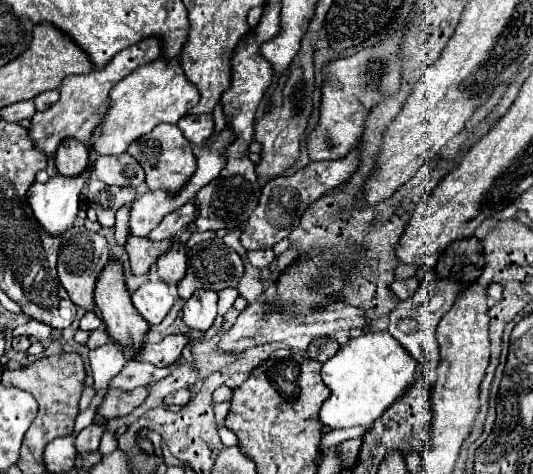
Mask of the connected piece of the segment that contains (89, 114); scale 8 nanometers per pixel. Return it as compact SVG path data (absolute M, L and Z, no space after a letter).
M145 38L125 50L121 50L119 54L115 54L111 58L111 62L101 68L101 70L93 70L89 74L75 74L75 76L67 76L65 82L61 84L61 98L57 104L49 106L43 112L35 112L31 126L29 126L29 136L37 142L37 148L41 148L47 154L53 154L57 150L57 146L65 140L65 138L77 138L81 142L87 142L93 126L97 126L105 114L105 110L109 108L109 92L111 88L125 78L127 74L131 74L139 64L151 62L153 58L159 58L163 54L163 42L161 38Z

